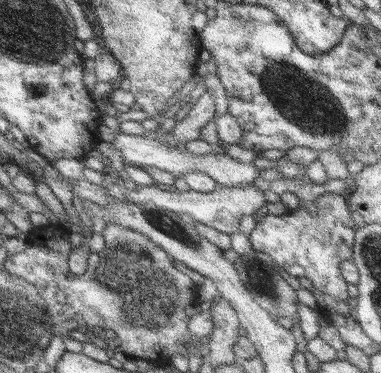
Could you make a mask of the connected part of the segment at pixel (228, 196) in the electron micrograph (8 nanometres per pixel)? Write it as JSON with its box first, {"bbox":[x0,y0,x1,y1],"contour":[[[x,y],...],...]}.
{"bbox":[125,183,267,235],"contour":[[[252,183],[238,187],[221,186],[218,187],[218,189],[212,190],[210,193],[194,190],[162,190],[156,185],[150,187],[139,186],[134,190],[129,190],[125,199],[137,205],[140,203],[154,203],[154,205],[162,207],[162,209],[165,209],[167,212],[174,212],[179,215],[186,213],[186,215],[190,215],[190,217],[195,219],[198,223],[228,235],[239,231],[238,227],[242,215],[253,215],[260,207],[267,204],[266,198],[264,198],[264,192],[258,190]]]}

